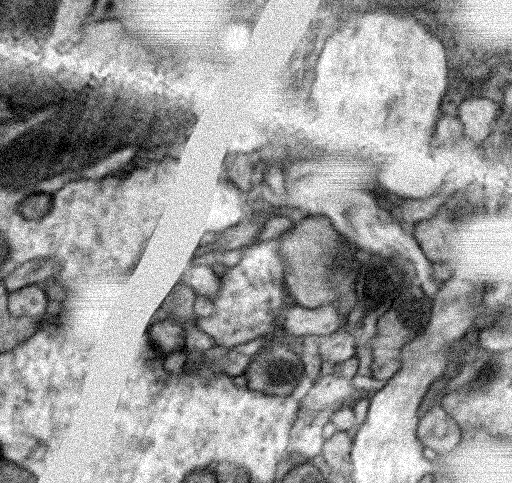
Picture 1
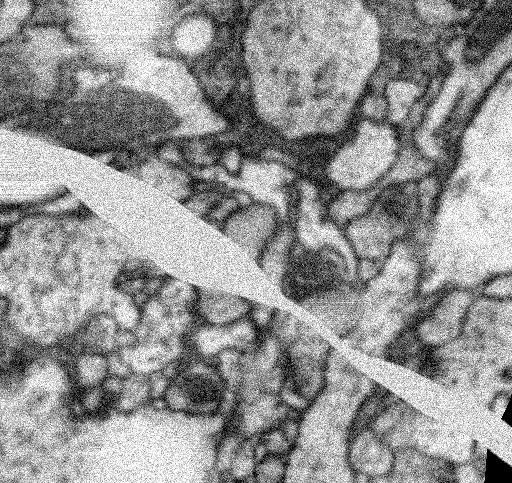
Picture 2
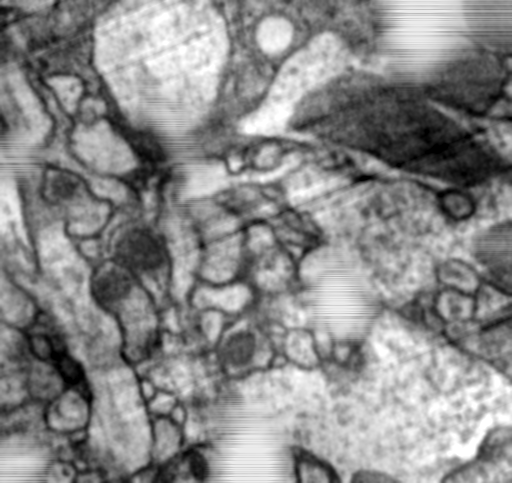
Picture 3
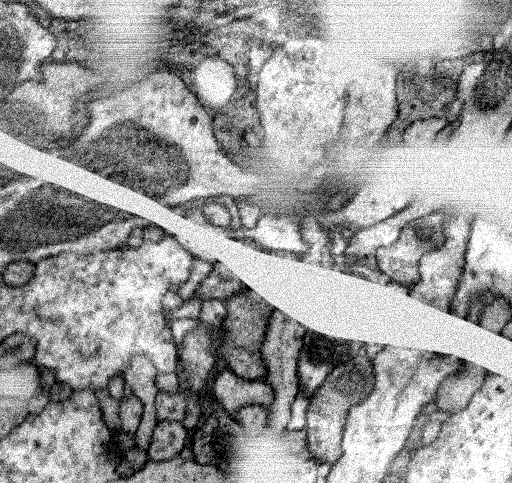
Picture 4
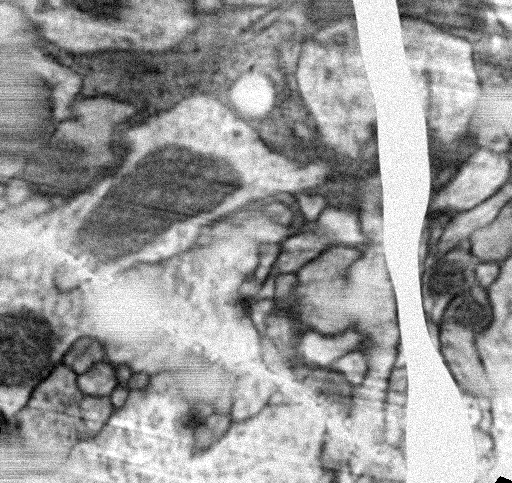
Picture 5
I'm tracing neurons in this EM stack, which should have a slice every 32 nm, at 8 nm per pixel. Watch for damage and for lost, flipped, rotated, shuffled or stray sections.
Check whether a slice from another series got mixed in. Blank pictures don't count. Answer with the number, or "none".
none

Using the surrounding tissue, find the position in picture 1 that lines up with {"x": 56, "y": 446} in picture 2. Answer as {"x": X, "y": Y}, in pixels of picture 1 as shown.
{"x": 141, "y": 407}

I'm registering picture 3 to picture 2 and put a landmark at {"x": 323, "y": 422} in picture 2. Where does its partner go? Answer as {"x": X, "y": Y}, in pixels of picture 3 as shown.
{"x": 116, "y": 382}

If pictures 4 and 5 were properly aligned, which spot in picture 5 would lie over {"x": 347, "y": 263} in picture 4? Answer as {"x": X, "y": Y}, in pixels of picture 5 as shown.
{"x": 440, "y": 252}

